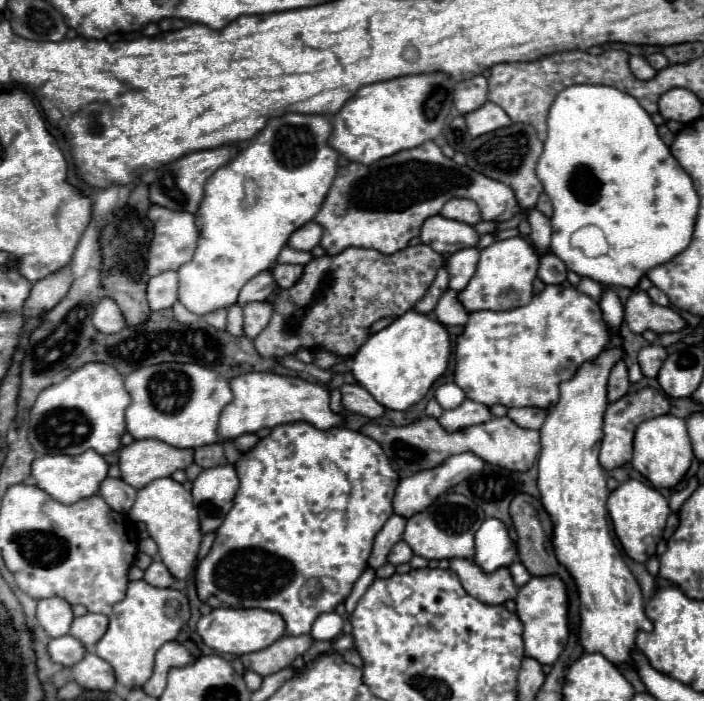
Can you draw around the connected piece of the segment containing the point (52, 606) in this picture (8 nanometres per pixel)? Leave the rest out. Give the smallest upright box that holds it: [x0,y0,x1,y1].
[37,598,73,638]

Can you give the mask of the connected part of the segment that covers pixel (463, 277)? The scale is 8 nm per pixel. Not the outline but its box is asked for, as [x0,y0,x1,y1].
[447,248,479,292]

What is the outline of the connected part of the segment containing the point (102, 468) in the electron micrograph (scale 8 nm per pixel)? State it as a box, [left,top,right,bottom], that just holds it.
[31,450,109,504]

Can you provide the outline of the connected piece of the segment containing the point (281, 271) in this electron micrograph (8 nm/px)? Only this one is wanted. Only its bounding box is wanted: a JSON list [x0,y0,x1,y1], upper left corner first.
[273,264,305,288]

